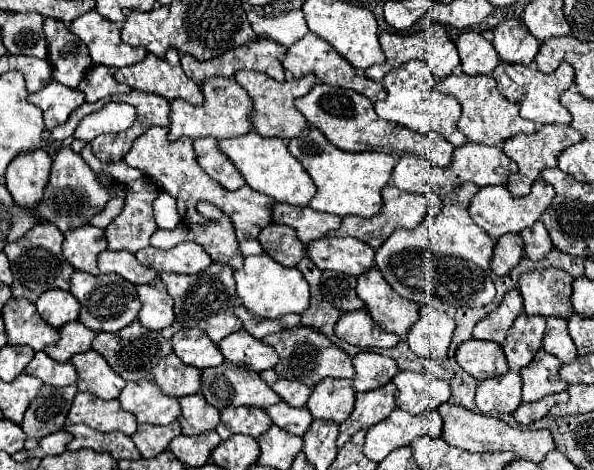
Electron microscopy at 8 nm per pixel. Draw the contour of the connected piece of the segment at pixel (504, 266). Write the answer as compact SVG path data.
M504 234L504 238L496 240L494 256L490 268L498 276L506 276L524 256L524 244L518 234Z

